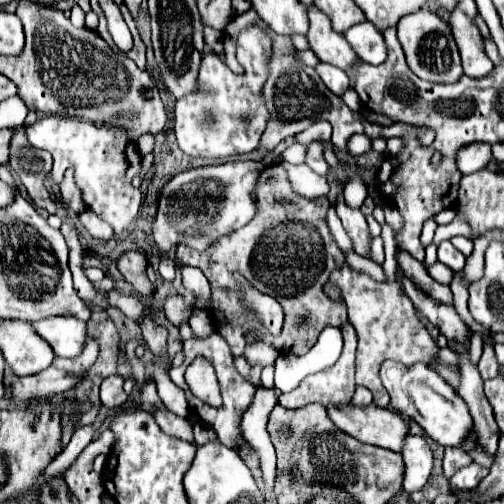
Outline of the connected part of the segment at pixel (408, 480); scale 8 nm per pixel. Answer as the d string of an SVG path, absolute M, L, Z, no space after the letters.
M406 436L406 444L402 446L404 460L404 480L402 488L408 494L422 490L430 472L432 472L432 452L422 436Z

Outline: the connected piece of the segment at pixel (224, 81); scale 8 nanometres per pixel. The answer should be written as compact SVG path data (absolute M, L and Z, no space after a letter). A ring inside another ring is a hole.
M250 26L240 32L236 40L240 62L246 70L246 76L236 76L228 66L224 66L214 52L208 52L200 64L200 92L186 96L176 102L176 138L178 146L184 154L194 158L206 158L210 154L226 154L218 158L228 158L230 154L244 154L258 148L258 140L266 128L268 110L262 104L260 88L268 78L266 62L270 58L272 40L258 26ZM258 50L258 52L254 52ZM240 116L248 118L248 124L240 120Z

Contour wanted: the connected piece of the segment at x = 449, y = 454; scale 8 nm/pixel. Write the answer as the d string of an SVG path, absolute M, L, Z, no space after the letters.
M446 448L446 454L444 454L444 476L450 478L454 476L454 472L458 472L462 466L468 466L472 462L472 458L462 452L460 448Z

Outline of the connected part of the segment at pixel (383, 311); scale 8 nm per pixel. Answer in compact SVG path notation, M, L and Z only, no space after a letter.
M344 262L342 268L330 274L330 282L340 286L342 296L348 304L348 320L356 328L356 384L368 388L374 396L374 404L386 408L390 404L390 396L386 394L386 388L378 378L380 364L388 358L398 360L406 366L411 366L414 362L428 362L438 352L438 346L416 318L412 300L402 292L396 280L376 282L368 274L354 270L348 262Z

